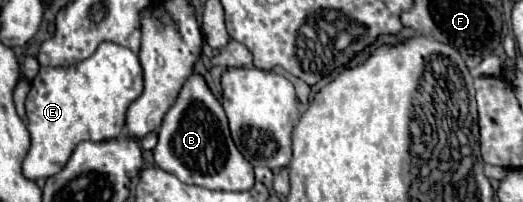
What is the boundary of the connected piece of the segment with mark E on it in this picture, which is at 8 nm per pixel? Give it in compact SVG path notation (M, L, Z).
M113 42L99 44L99 48L95 50L93 56L89 56L87 60L83 60L75 66L41 68L39 74L35 76L31 90L27 94L27 100L25 100L25 110L27 110L27 118L29 118L27 128L31 134L31 148L29 148L27 158L23 162L23 174L31 180L55 176L67 164L71 152L75 150L75 146L79 142L83 142L83 140L101 142L101 140L121 136L123 128L125 128L127 108L133 100L137 100L141 96L141 92L143 92L143 70L141 70L137 54L131 52L129 48L123 48L123 46L113 44Z

